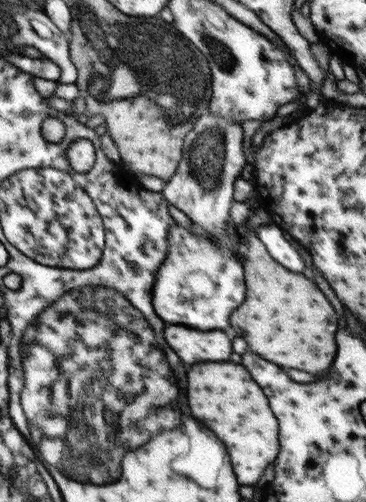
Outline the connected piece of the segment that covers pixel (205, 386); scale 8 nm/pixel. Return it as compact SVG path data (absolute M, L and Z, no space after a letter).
M232 362L194 364L188 370L188 404L192 416L208 426L226 446L240 484L256 484L266 466L278 456L279 424L268 406L262 388L250 378L248 370Z

